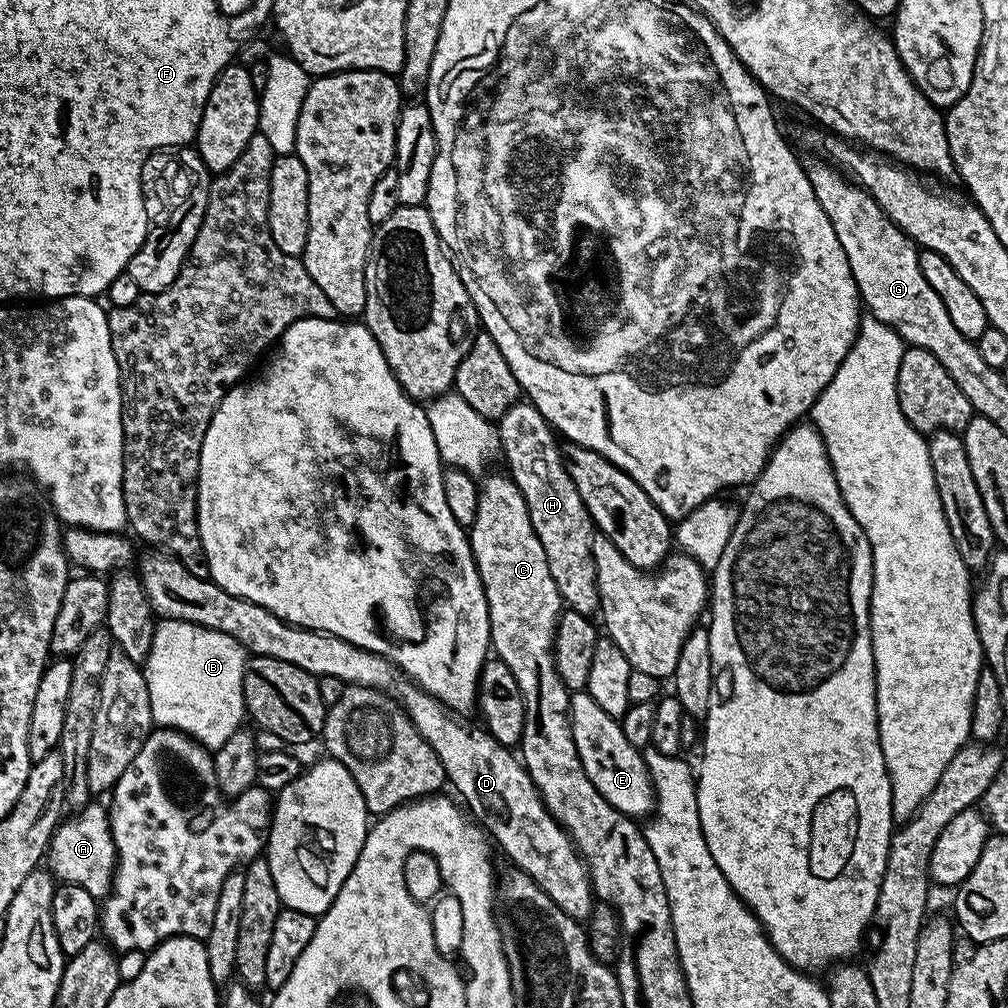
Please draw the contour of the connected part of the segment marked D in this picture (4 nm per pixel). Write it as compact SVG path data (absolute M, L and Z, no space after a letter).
M160 550L153 552L156 553L141 562L138 575L157 617L185 620L203 628L218 630L222 634L230 634L230 638L237 640L245 653L252 656L278 658L306 670L314 677L338 678L346 686L360 684L376 688L397 701L418 734L422 734L434 754L438 754L447 783L453 784L460 791L459 799L466 805L467 811L487 829L498 848L500 843L501 850L516 863L513 865L525 872L543 892L550 894L554 906L566 910L570 918L587 921L594 903L588 866L577 852L568 831L544 805L536 783L513 749L498 743L483 727L475 728L467 724L463 715L453 712L423 688L417 687L384 656L356 647L337 636L288 624L254 602L226 594L226 590L222 590L211 578L203 580L190 574L183 559L163 556Z

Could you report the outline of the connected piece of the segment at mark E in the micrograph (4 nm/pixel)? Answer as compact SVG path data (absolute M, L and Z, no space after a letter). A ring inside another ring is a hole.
M587 690L571 693L568 701L568 721L572 724L574 746L578 750L578 758L598 794L610 802L622 814L633 818L647 817L654 808L652 779L648 766L644 762L641 749L630 746L626 742L626 734L622 734L620 720L606 714L594 698L590 698Z

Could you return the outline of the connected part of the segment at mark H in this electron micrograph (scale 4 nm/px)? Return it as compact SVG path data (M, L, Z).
M518 402L506 410L506 414L498 421L500 434L500 452L502 460L508 463L507 475L518 486L522 498L526 498L526 510L530 514L530 522L534 526L534 534L538 534L538 542L542 542L542 550L546 550L546 563L550 565L550 575L554 577L554 586L558 586L560 599L573 612L581 612L591 617L592 611L601 607L598 594L598 582L594 570L594 554L592 553L592 537L594 525L574 482L570 482L570 474L566 474L564 453L554 429L548 419L530 402Z

